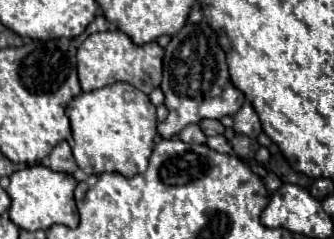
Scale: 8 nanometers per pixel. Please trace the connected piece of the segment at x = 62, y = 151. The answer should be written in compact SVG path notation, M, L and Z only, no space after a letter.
M66 141L60 143L58 147L54 147L54 151L50 153L50 169L58 171L58 173L68 173L68 175L72 175L78 169L78 165L72 157L70 145Z

